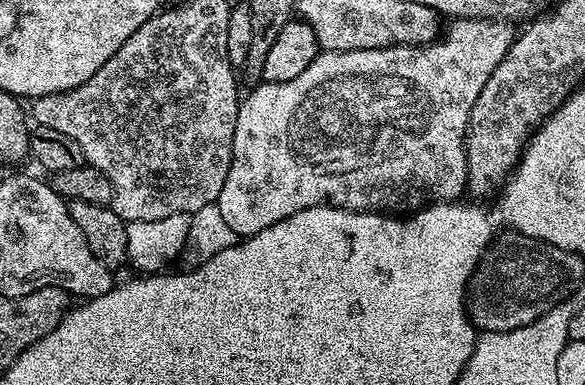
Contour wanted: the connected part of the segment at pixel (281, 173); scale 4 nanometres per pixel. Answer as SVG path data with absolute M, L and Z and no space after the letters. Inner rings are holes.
M456 19L449 24L450 28L445 28L444 34L440 41L425 43L423 47L385 47L384 49L364 49L361 53L356 51L322 51L312 61L312 65L308 65L308 69L304 69L304 73L300 73L300 77L296 77L293 81L280 81L279 83L259 82L250 92L245 92L244 98L238 104L238 116L236 117L236 133L232 137L232 165L228 169L228 177L224 177L224 189L220 189L220 197L218 205L220 207L221 216L224 217L225 224L229 228L234 229L239 237L249 237L260 233L264 229L268 229L272 225L276 225L276 221L284 221L288 217L292 217L292 213L300 213L300 209L312 209L313 207L343 207L349 211L377 211L386 213L391 210L393 203L402 203L403 212L413 213L422 210L423 207L429 207L431 203L453 203L463 198L462 190L467 190L468 184L466 174L468 173L468 165L466 164L466 130L468 129L468 121L472 113L472 105L476 105L476 97L480 97L480 89L484 89L484 85L488 81L488 77L492 77L492 73L496 73L496 67L500 65L502 58L508 53L508 49L513 45L516 38L516 31L511 24L505 23L503 19Z

